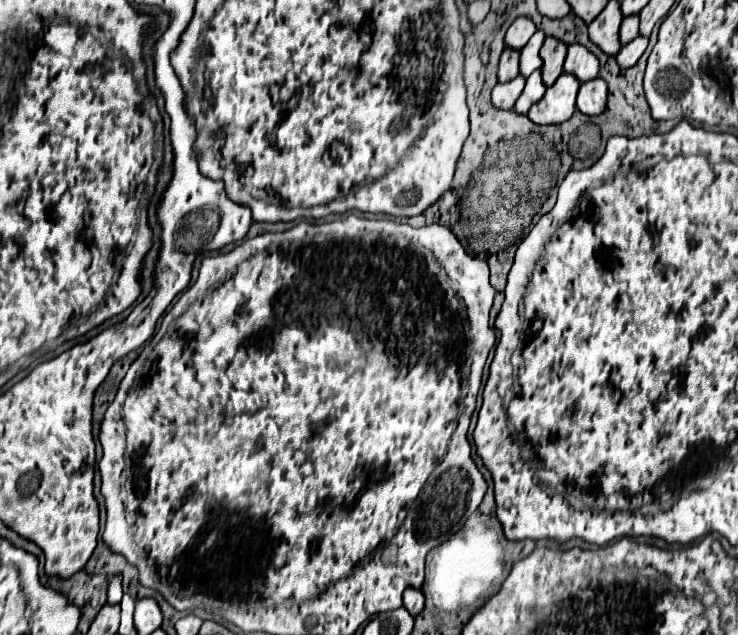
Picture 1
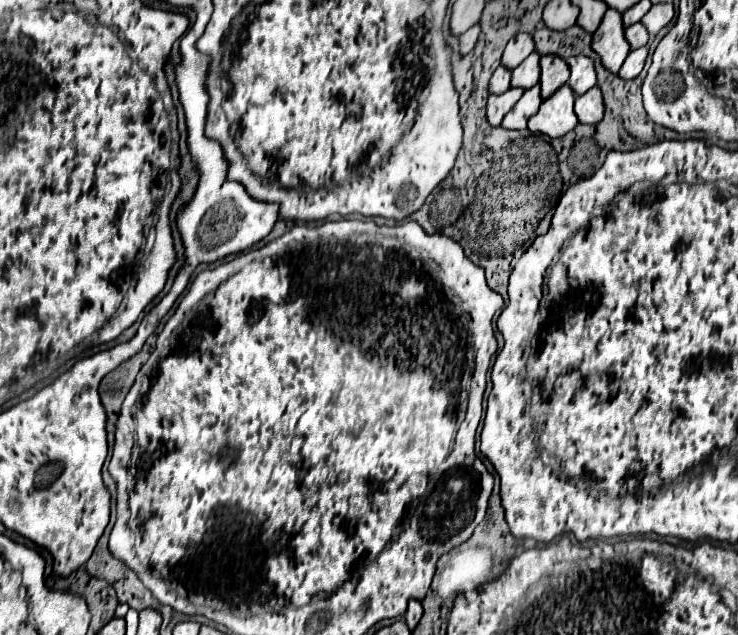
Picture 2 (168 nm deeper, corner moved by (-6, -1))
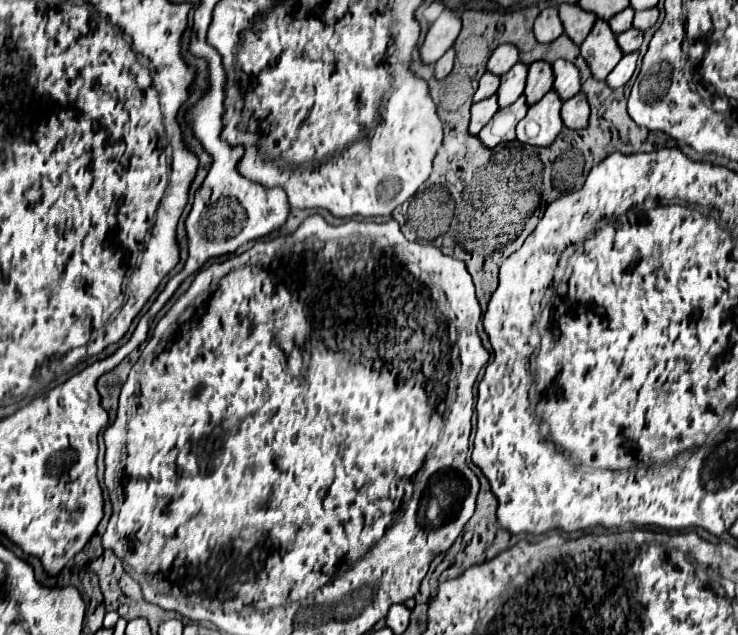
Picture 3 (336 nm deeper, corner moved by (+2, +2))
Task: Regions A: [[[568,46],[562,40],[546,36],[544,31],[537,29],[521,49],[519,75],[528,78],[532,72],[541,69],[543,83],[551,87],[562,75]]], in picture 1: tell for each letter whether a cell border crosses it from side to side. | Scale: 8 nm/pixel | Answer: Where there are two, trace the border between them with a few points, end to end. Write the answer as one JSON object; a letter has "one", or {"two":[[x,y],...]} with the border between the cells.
{"A":{"two":[[547,36],[543,40],[538,53],[542,61],[541,68]]}}

